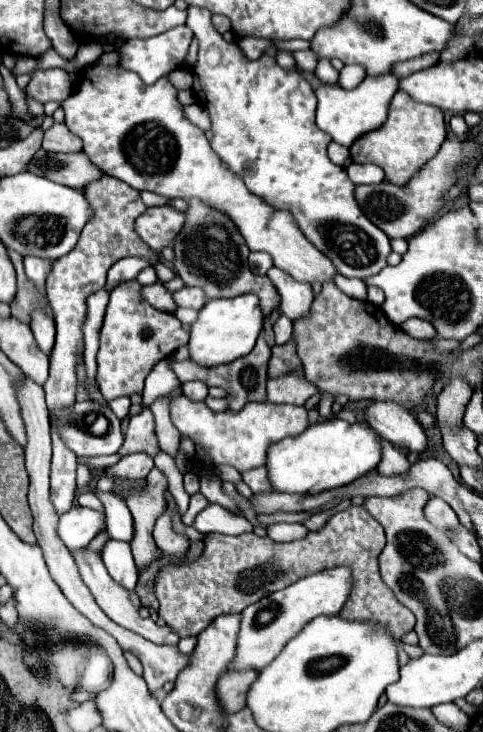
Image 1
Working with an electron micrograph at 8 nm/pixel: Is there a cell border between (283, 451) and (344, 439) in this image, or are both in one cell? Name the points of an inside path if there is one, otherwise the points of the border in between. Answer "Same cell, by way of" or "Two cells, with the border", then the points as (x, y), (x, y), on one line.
Same cell, by way of (314, 440)

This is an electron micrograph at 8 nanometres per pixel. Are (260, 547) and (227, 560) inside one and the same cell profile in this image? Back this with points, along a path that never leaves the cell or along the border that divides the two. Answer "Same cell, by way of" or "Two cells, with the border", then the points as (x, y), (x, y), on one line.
Same cell, by way of (231, 568)

